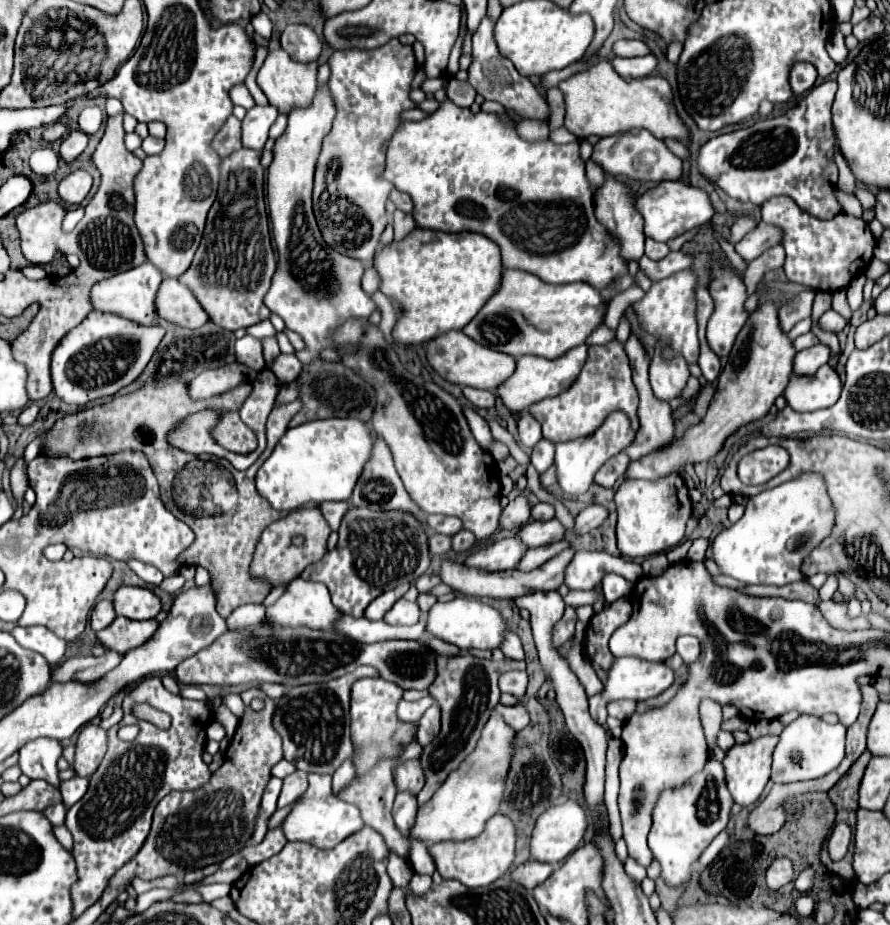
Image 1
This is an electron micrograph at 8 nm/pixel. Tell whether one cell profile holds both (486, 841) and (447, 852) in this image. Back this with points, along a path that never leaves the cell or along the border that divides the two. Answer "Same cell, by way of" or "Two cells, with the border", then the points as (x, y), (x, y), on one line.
Same cell, by way of (466, 848)

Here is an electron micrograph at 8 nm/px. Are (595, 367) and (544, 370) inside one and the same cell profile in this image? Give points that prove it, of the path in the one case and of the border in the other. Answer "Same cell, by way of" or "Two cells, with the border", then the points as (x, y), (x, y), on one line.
Two cells, with the border (566, 389), (569, 389), (570, 385), (577, 381), (578, 375), (582, 372), (582, 367), (586, 364), (589, 348)

